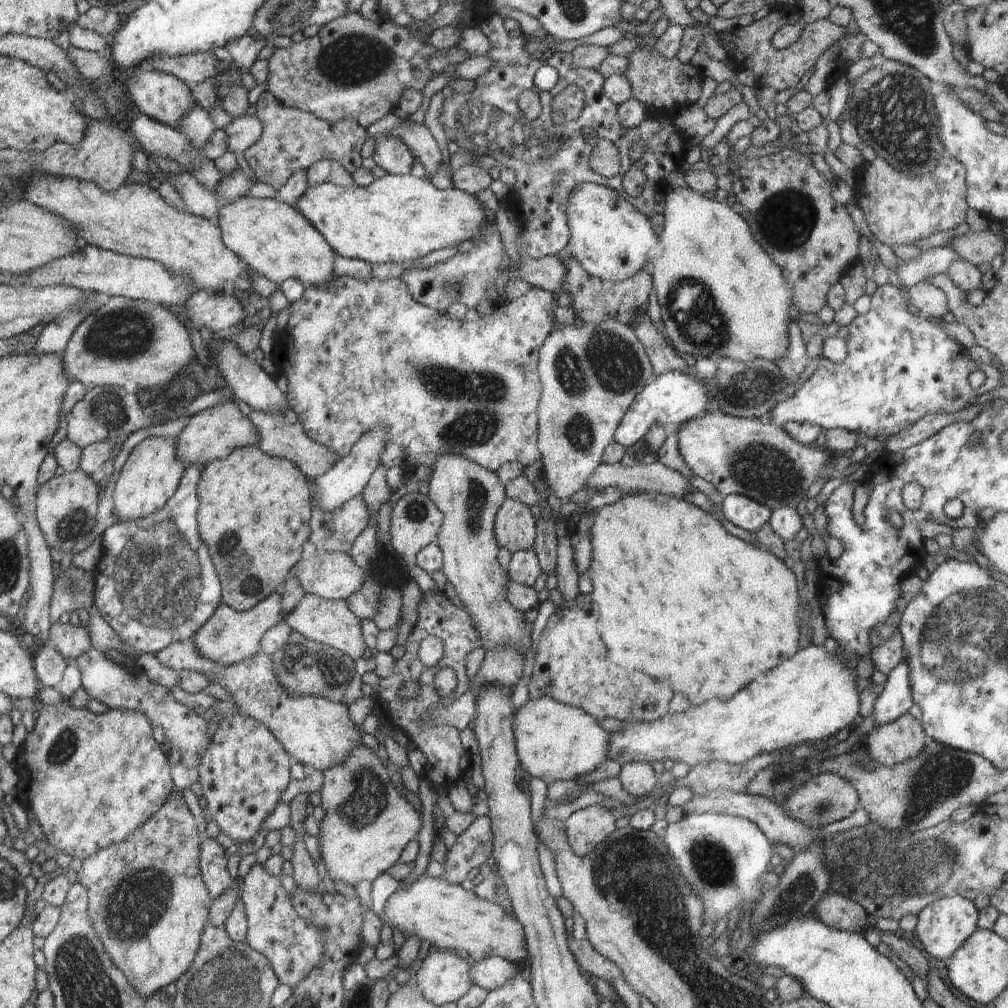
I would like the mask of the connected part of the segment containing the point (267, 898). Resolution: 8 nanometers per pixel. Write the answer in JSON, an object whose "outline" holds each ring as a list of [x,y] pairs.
{"outline":[[[254,864],[242,879],[242,885],[240,898],[248,923],[245,941],[270,961],[280,983],[294,988],[308,976],[324,954],[325,938],[321,937],[321,930],[294,910],[280,878],[272,876],[262,865]]]}

